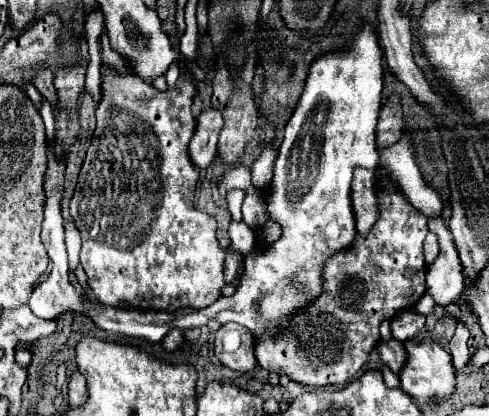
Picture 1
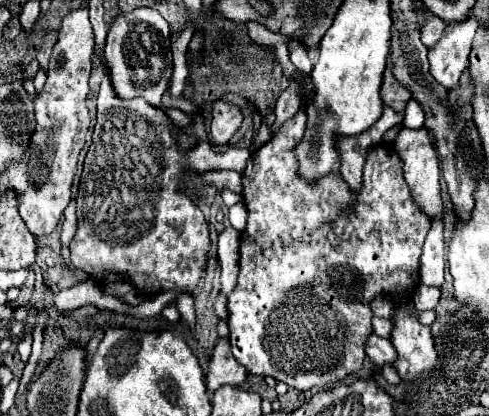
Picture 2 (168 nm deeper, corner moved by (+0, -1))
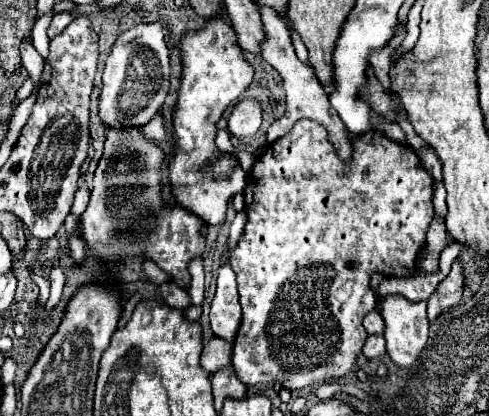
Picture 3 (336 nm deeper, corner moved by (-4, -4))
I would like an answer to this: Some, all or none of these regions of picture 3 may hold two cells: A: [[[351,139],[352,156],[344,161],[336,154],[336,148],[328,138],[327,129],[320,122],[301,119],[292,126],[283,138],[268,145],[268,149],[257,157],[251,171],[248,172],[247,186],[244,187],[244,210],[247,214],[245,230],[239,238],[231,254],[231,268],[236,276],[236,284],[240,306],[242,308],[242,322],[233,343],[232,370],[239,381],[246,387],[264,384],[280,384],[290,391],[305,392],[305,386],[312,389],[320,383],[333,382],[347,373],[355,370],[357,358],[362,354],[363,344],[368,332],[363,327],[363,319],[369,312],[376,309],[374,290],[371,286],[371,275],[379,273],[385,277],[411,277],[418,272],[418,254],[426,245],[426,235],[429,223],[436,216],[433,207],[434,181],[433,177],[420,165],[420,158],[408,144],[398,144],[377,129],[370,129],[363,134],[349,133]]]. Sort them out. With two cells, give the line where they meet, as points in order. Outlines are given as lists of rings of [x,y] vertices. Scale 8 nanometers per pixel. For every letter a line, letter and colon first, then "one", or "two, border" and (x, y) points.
A: one

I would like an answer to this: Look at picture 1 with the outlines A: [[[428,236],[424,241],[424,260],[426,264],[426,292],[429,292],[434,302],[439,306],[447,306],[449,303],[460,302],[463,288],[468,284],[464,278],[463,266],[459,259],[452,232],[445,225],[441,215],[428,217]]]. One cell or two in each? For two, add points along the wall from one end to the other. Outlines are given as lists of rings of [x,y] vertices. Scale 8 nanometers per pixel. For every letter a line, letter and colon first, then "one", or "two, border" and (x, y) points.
A: two, border (430, 233), (432, 232), (436, 236), (439, 251), (435, 259), (426, 265)

